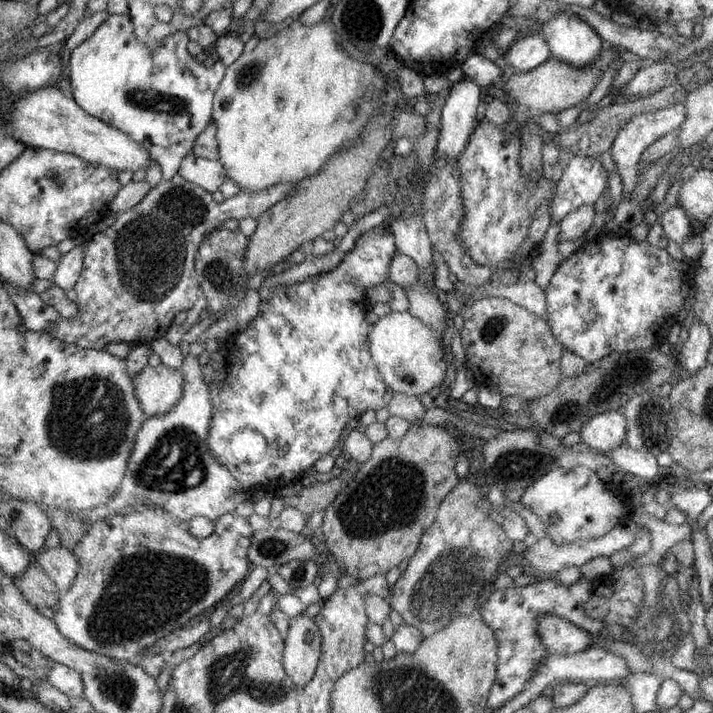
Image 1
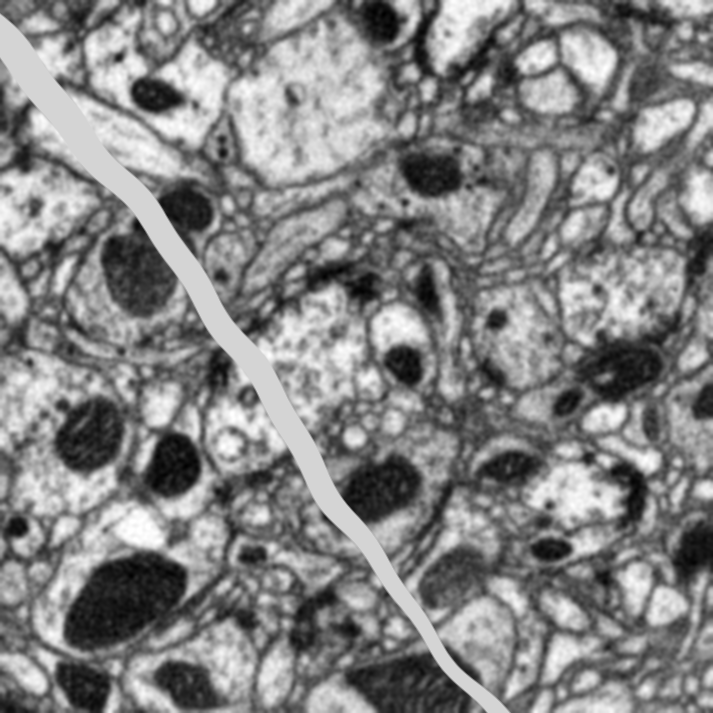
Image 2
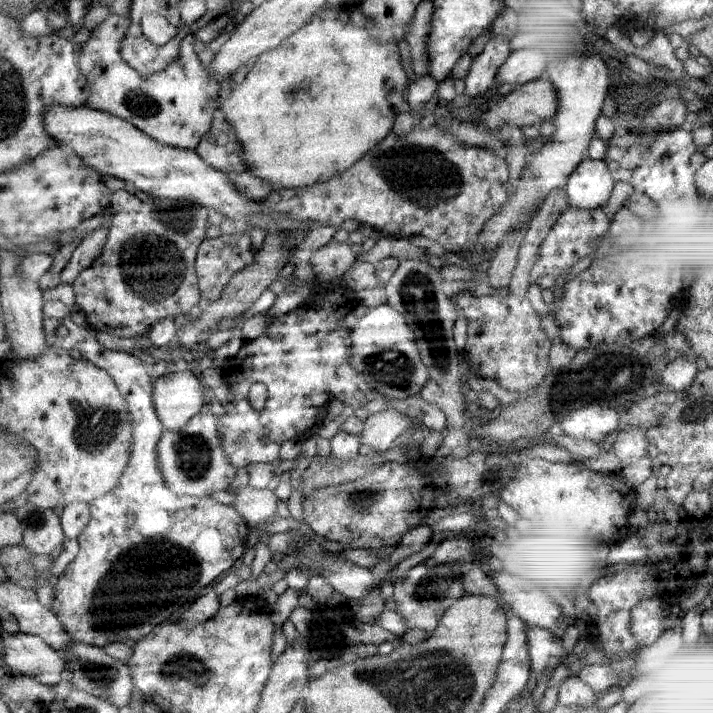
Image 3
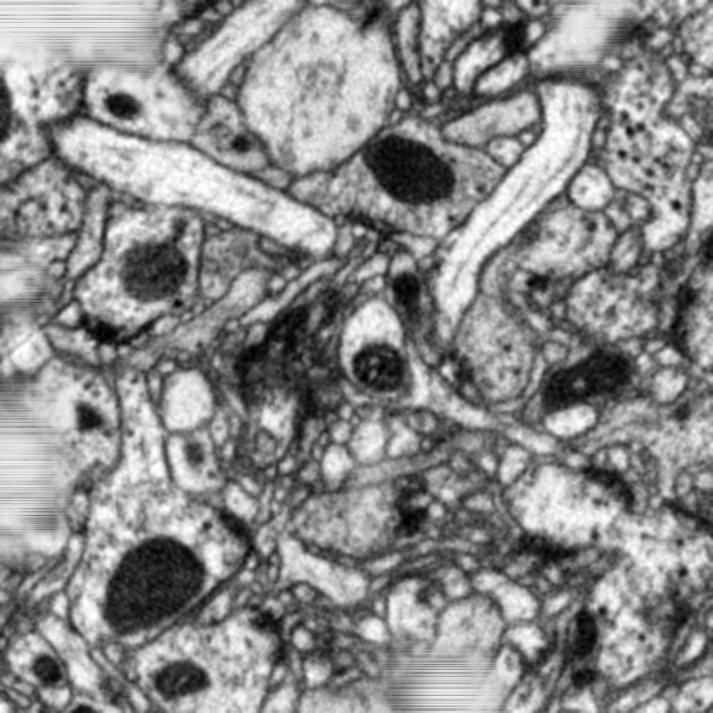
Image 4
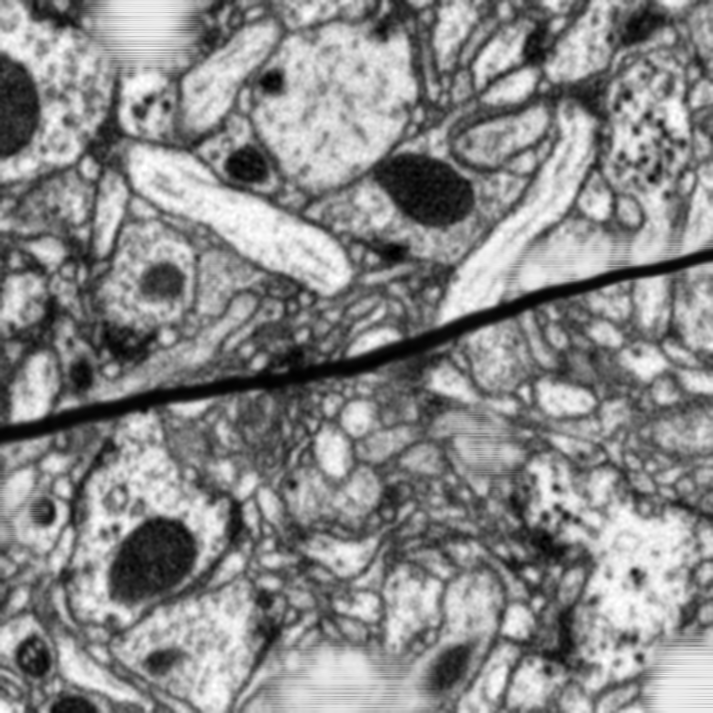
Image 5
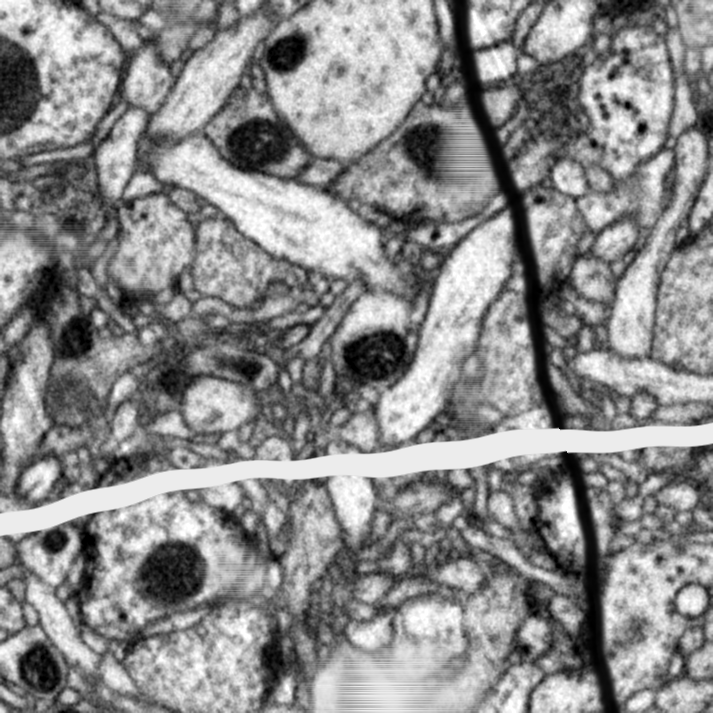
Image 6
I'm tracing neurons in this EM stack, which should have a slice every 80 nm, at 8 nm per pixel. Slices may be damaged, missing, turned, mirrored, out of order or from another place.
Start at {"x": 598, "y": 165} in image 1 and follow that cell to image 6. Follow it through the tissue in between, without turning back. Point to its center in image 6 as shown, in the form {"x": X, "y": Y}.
{"x": 568, "y": 176}

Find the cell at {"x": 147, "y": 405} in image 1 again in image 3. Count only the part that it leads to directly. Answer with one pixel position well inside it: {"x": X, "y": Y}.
{"x": 178, "y": 397}

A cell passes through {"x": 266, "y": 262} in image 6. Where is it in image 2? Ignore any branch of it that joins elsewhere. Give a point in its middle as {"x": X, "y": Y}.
{"x": 229, "y": 254}

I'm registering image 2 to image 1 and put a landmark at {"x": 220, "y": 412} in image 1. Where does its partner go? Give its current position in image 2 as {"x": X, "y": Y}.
{"x": 206, "y": 415}

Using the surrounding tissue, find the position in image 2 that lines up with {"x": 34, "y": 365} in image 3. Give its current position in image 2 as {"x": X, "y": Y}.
{"x": 26, "y": 371}

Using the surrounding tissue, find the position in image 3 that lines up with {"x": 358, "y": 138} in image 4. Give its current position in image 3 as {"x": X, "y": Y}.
{"x": 364, "y": 143}

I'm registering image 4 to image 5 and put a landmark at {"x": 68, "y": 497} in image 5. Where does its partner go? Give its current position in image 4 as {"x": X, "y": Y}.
{"x": 73, "y": 508}

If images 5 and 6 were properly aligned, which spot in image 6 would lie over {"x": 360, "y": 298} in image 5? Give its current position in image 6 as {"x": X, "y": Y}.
{"x": 366, "y": 267}

